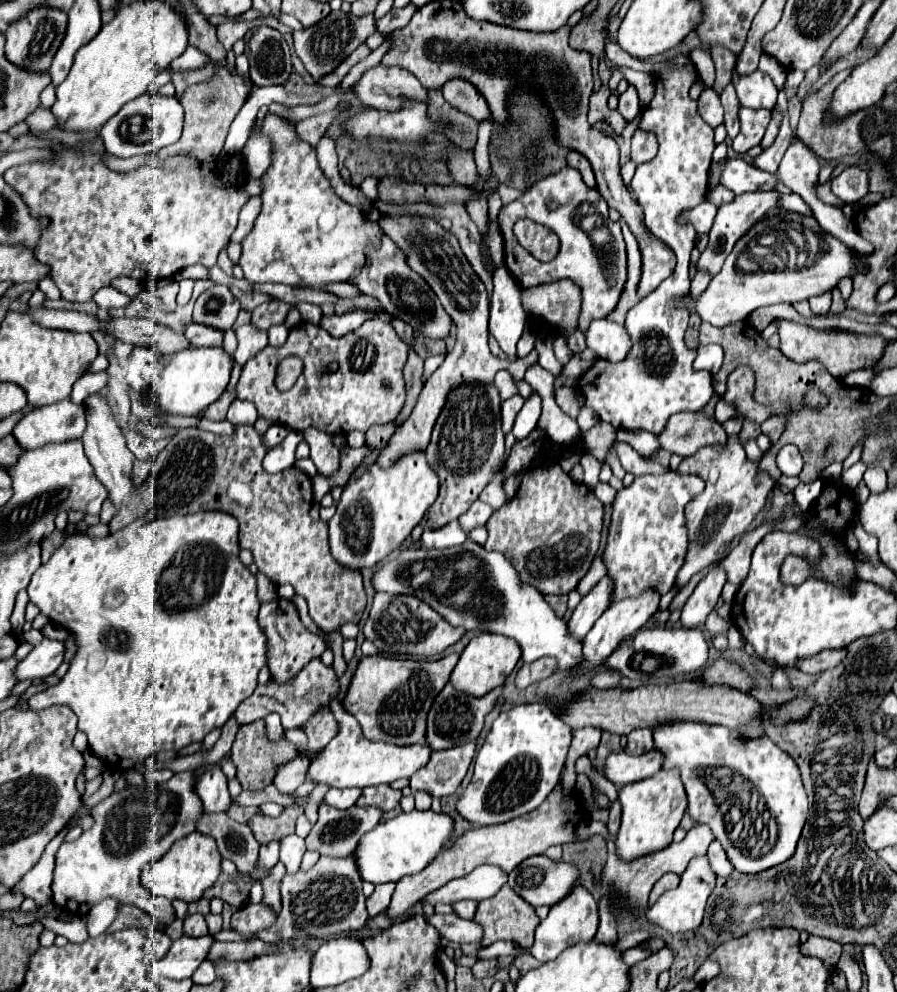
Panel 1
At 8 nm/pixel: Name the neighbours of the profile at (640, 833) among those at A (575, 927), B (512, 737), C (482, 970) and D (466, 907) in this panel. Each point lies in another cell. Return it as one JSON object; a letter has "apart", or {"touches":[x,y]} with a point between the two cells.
{"A":"apart","B":"apart","C":"apart","D":"apart"}

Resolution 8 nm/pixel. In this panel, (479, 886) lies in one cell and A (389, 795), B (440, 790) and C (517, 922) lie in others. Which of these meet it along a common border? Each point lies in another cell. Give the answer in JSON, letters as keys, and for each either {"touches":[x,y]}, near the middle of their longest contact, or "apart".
{"A":"apart","B":"apart","C":{"touches":[493,895]}}

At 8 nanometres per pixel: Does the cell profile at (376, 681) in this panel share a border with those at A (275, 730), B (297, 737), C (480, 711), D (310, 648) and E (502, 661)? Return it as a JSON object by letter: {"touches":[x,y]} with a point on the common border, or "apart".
{"A":"apart","B":"apart","C":{"touches":[428,712]},"D":"apart","E":{"touches":[453,669]}}

